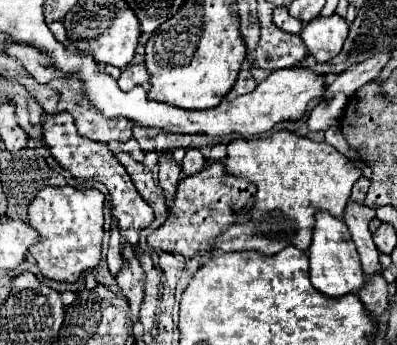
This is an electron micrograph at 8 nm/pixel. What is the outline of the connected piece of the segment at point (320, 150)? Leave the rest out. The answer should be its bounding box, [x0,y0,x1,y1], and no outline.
[214,132,362,254]

